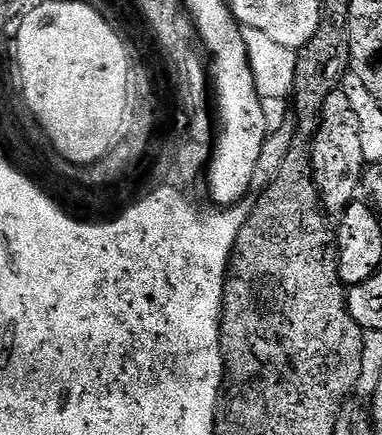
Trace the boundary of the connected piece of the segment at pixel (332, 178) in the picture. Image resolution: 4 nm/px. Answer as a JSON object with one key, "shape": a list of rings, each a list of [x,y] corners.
{"shape":[[[338,89],[330,93],[330,97],[326,97],[324,116],[320,118],[320,128],[316,140],[312,142],[312,168],[325,212],[339,213],[357,198],[356,190],[361,190],[366,164],[362,157],[358,117],[343,89]]]}

